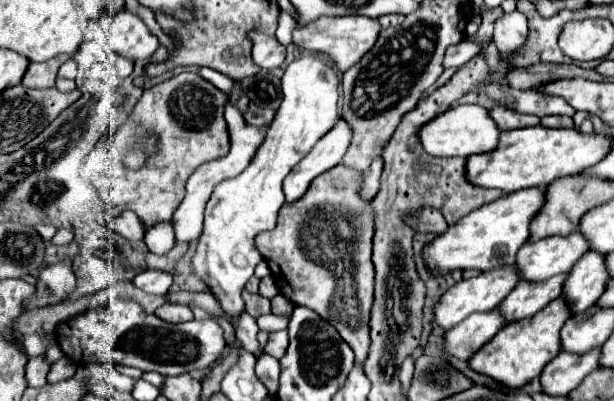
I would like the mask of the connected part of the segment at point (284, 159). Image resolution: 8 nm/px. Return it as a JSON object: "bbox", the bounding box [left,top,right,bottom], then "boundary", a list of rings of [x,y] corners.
{"bbox":[191,55,337,315],"boundary":[[[303,55],[287,65],[283,75],[283,103],[275,113],[267,139],[259,147],[249,167],[233,179],[221,181],[205,209],[203,231],[191,257],[193,273],[213,291],[221,307],[237,315],[241,313],[241,291],[255,265],[261,261],[261,253],[255,247],[255,237],[261,231],[273,229],[277,223],[277,211],[285,203],[281,189],[283,177],[315,147],[317,139],[337,125],[337,73],[327,57]]]}

